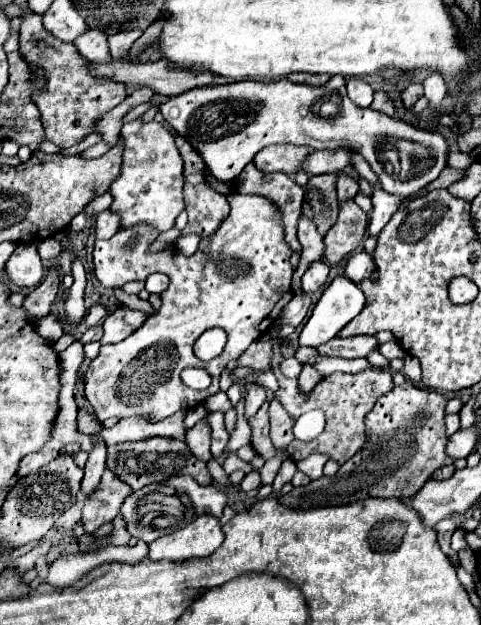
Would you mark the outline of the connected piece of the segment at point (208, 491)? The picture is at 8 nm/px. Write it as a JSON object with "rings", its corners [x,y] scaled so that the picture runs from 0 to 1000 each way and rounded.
{"rings":[[[360,763],[351,776],[364,779],[368,789],[397,798],[401,818],[410,824],[443,824],[459,830],[464,814],[472,811],[472,789],[451,776],[414,776],[397,763]]]}

